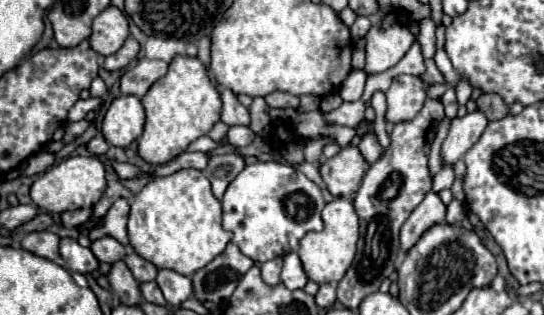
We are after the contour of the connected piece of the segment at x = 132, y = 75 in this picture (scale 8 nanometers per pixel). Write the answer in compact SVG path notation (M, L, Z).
M141 58L131 70L127 70L121 76L121 92L131 94L137 98L143 98L147 90L157 82L169 68L169 62L165 60L149 60Z

